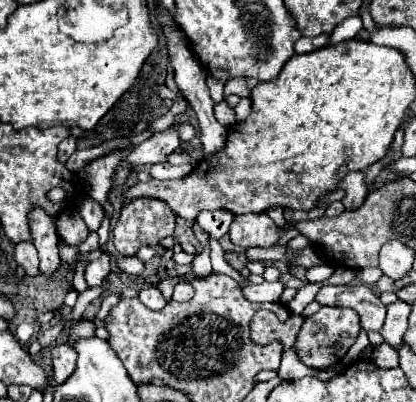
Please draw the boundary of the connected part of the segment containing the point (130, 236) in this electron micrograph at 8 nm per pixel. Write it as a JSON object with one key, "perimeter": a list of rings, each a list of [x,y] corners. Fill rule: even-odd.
{"perimeter":[[[134,199],[130,203],[126,203],[120,211],[120,217],[112,229],[114,235],[114,247],[120,255],[136,255],[140,247],[148,245],[152,249],[156,249],[156,253],[164,255],[166,249],[162,247],[162,239],[174,233],[174,219],[176,215],[172,213],[172,209],[158,199]]]}

